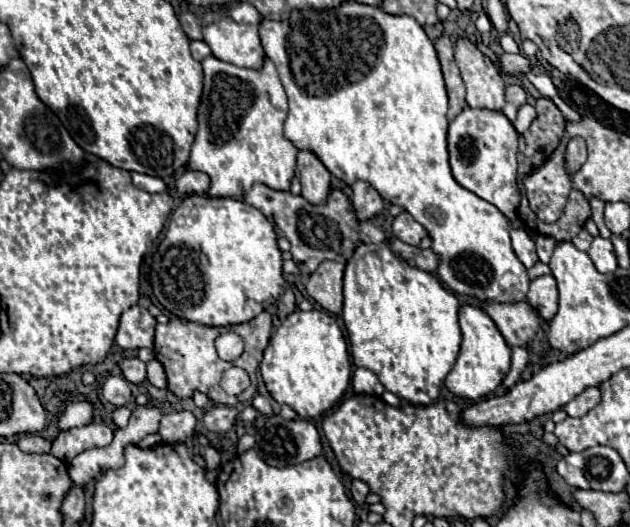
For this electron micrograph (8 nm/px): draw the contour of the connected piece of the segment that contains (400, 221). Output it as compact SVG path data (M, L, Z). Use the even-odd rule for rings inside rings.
M401 212L393 220L393 234L395 234L395 238L399 238L411 246L419 246L421 238L427 236L427 230L409 212Z

